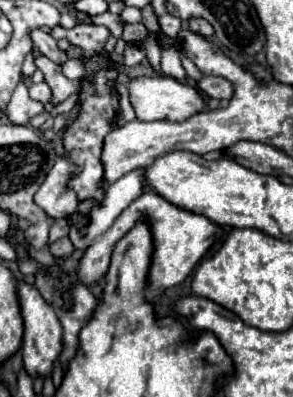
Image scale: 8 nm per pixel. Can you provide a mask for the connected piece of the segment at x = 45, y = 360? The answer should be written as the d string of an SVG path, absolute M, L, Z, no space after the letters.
M17 282L17 296L19 296L19 306L21 306L21 316L23 316L23 324L25 324L25 334L23 334L23 362L25 362L25 370L35 376L47 376L53 368L55 358L61 352L61 324L59 318L53 310L51 304L47 304L43 300L43 296L27 282Z

